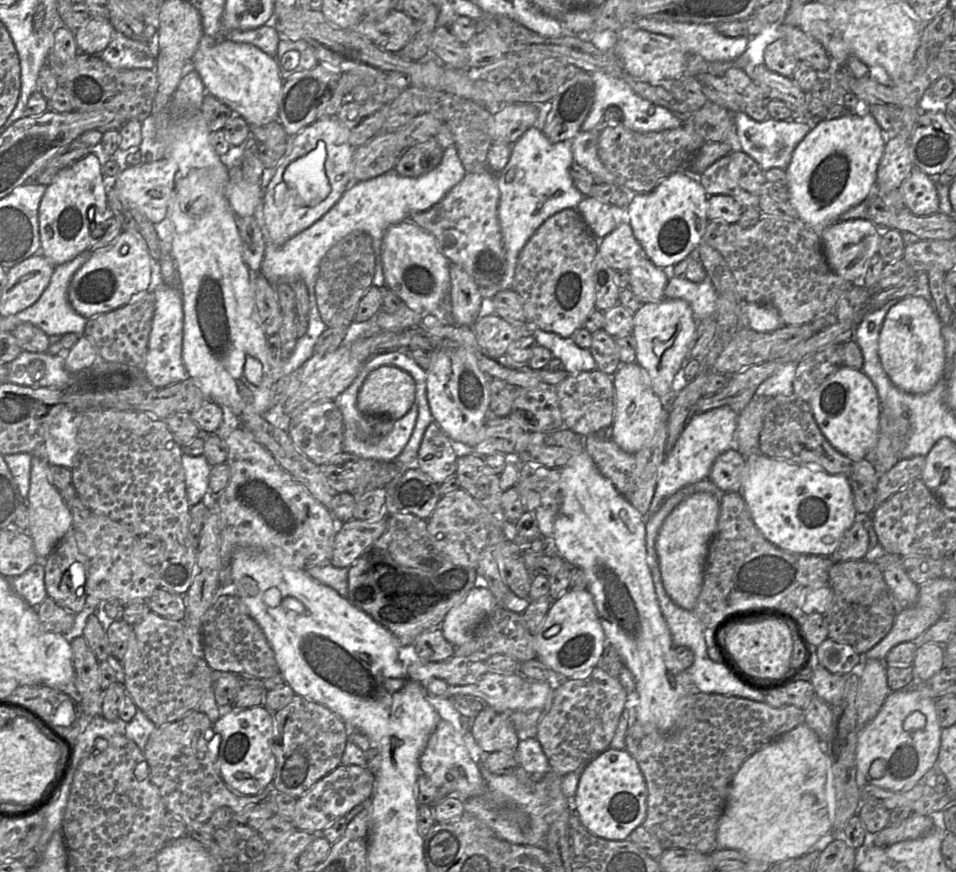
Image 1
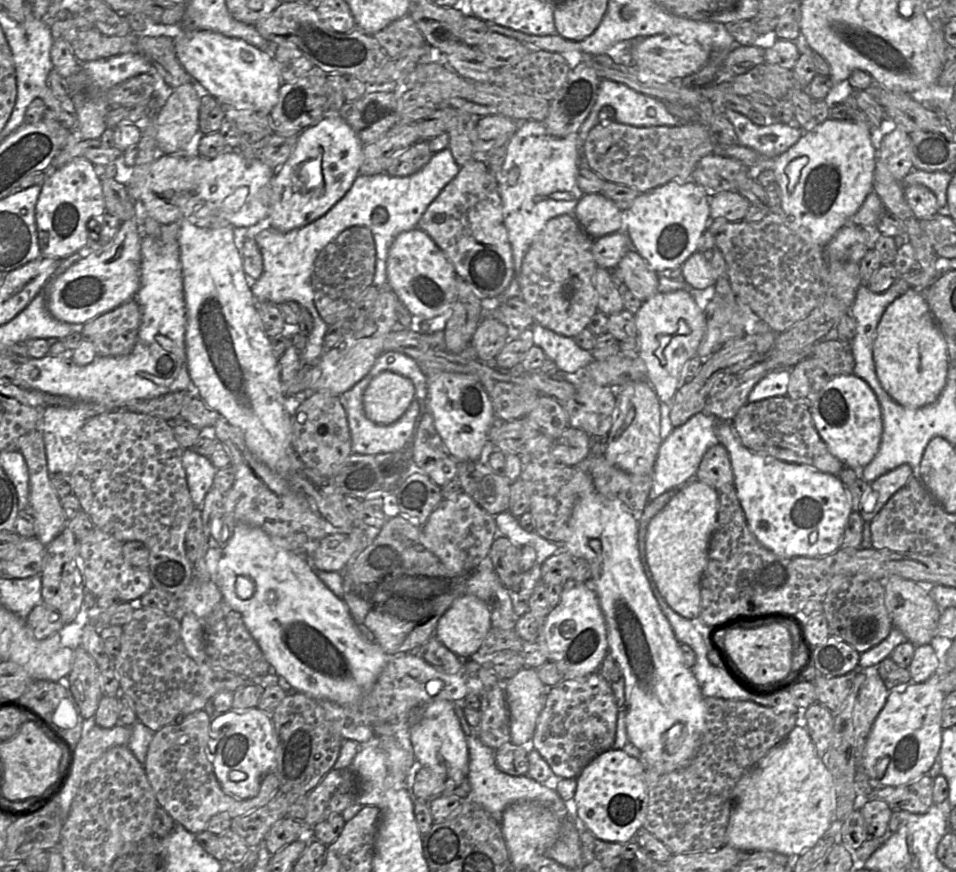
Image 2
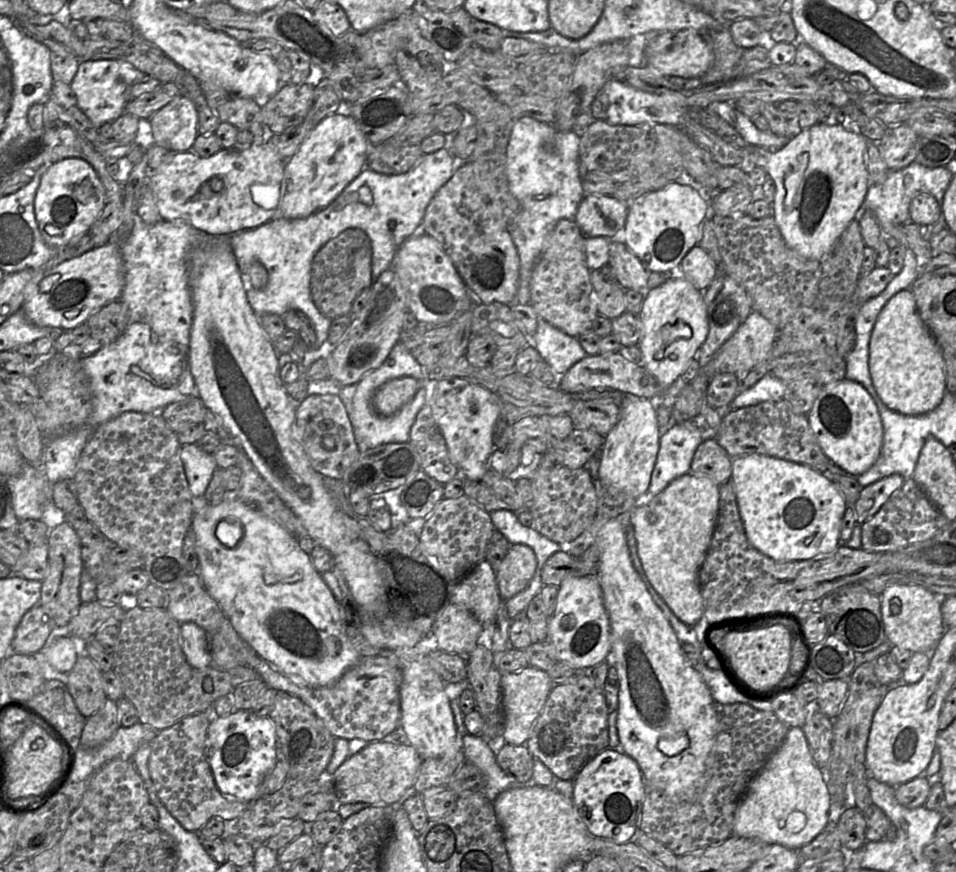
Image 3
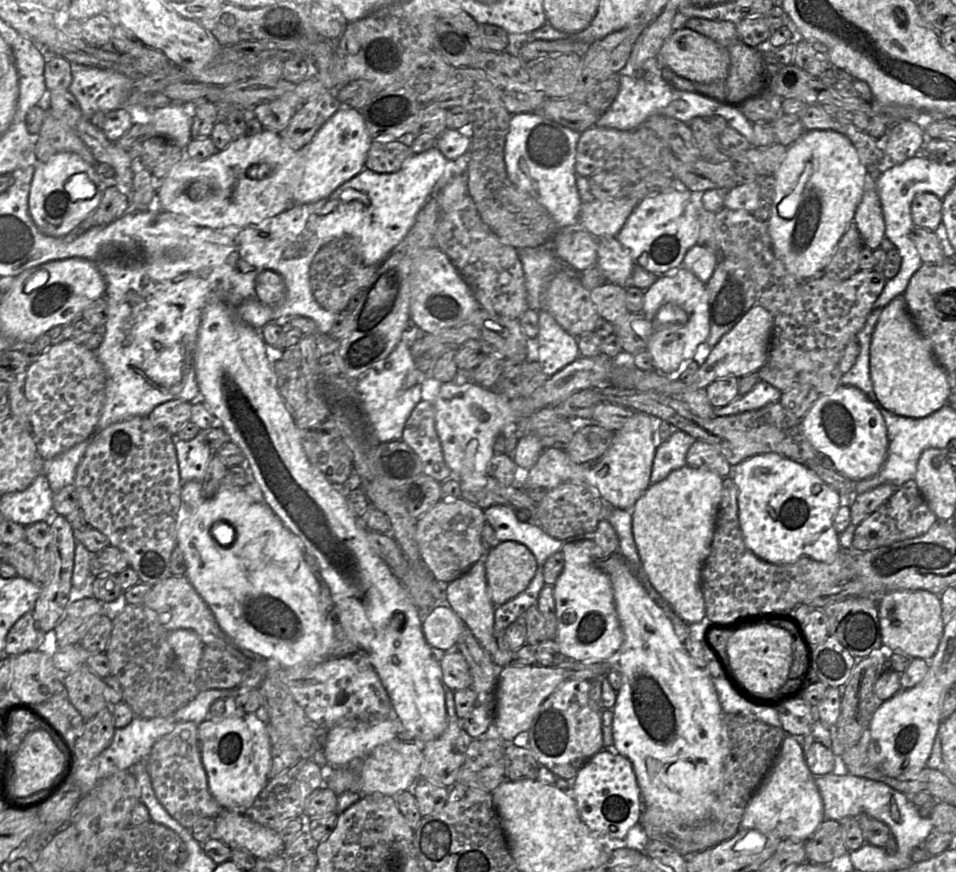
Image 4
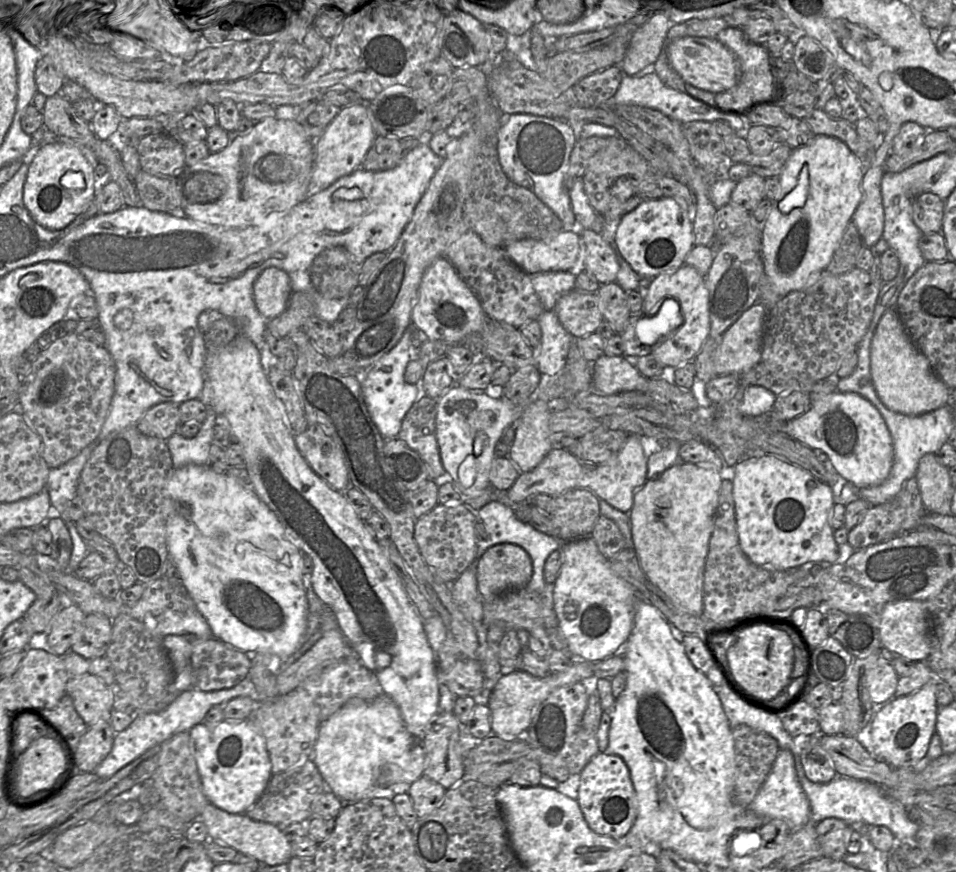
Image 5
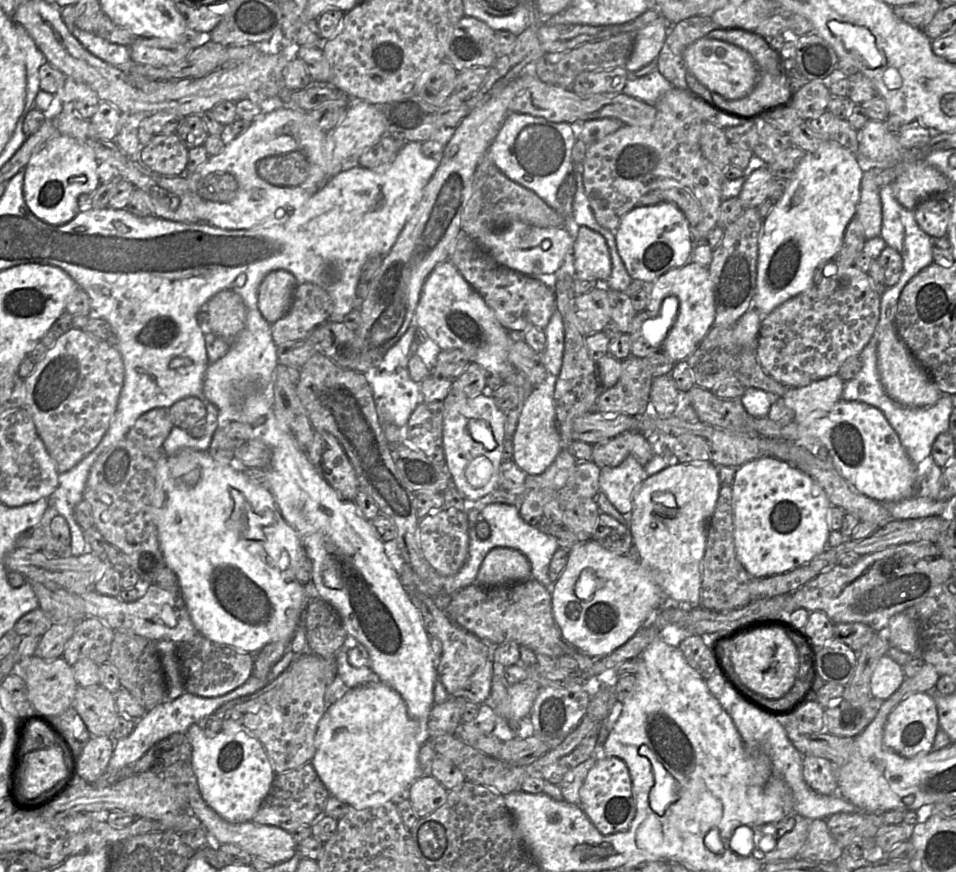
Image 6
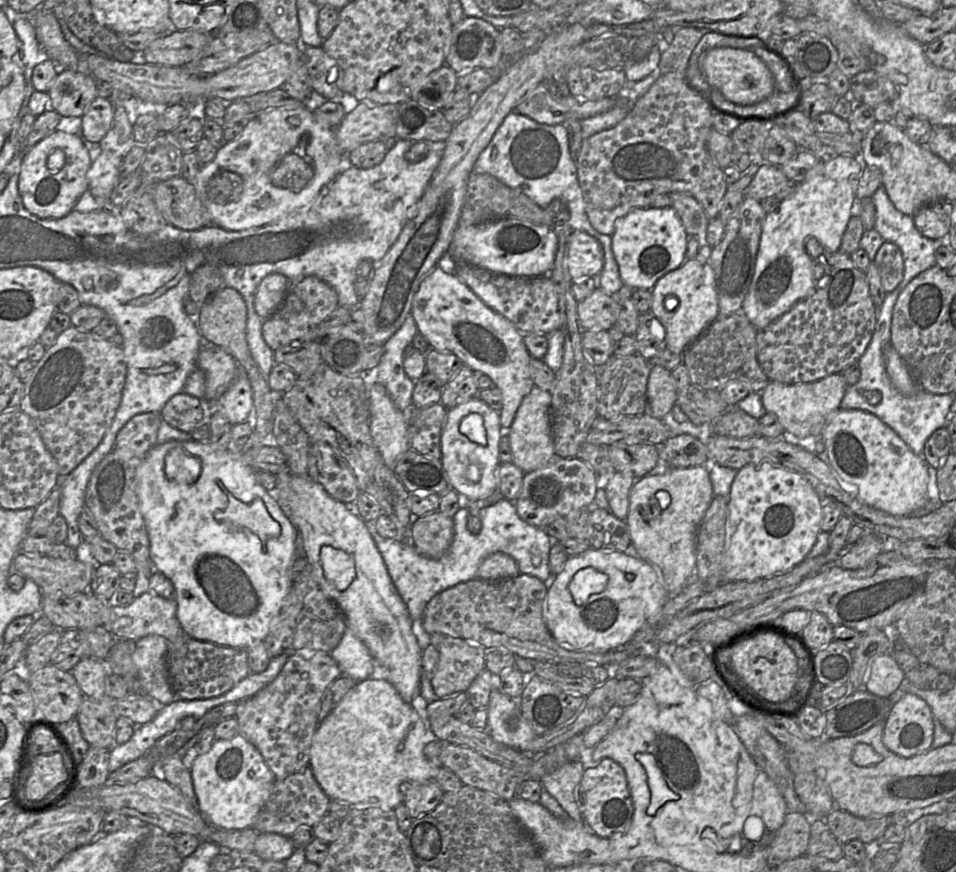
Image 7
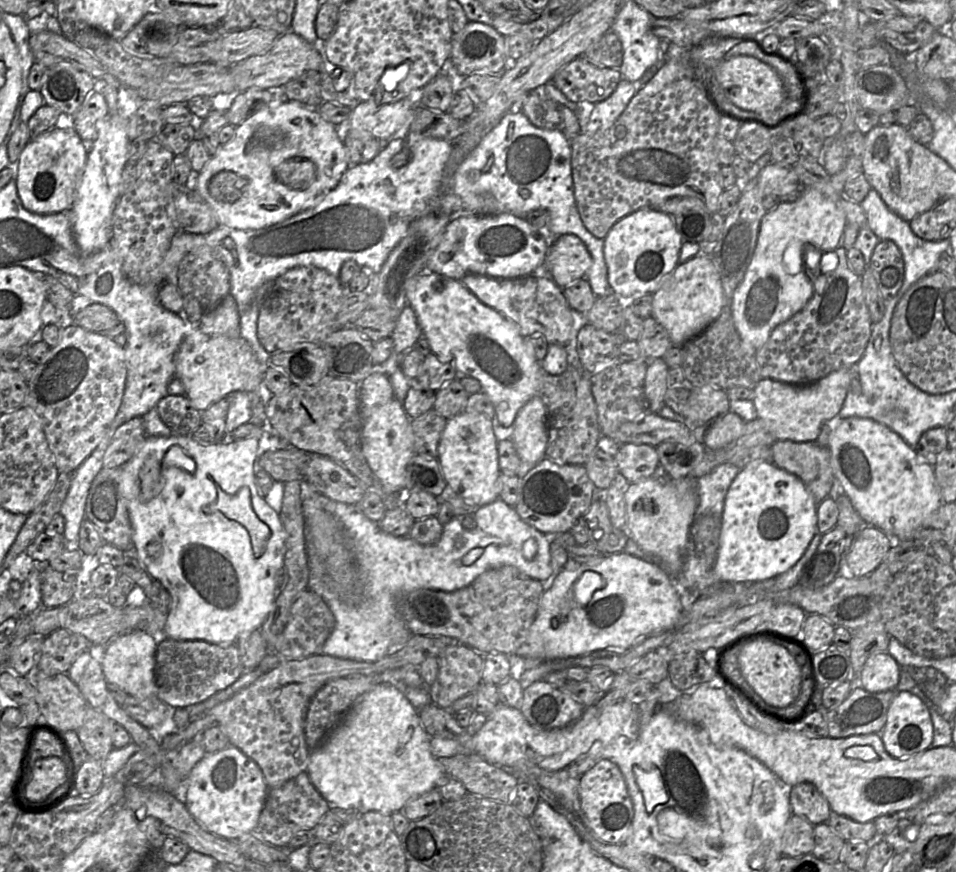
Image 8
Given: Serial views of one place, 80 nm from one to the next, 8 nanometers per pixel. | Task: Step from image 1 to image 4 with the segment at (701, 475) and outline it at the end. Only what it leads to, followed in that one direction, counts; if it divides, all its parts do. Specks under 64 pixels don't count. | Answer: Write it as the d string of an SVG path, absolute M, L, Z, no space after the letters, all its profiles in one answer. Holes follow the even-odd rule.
M674 429L670 437L656 448L650 483L657 483L686 465L687 451L695 440L690 434Z

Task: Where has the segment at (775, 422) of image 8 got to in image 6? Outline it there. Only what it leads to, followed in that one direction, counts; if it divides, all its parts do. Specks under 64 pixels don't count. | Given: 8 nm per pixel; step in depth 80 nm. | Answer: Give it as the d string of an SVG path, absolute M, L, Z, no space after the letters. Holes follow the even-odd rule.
M837 374L814 381L807 386L789 388L780 398L794 411L794 421L807 426L811 421L824 417L836 402L842 399L845 381Z

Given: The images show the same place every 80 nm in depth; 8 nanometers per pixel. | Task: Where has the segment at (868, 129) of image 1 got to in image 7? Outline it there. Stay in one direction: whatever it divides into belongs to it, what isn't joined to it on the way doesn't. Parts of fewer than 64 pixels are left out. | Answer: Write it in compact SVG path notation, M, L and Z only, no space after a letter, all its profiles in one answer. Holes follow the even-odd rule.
M861 153L855 157L839 155L824 162L819 161L808 172L806 179L797 185L791 196L782 200L775 210L766 213L752 281L741 308L757 330L770 325L813 291L814 259L807 253L805 244L808 240L815 239L823 247L824 252L834 253L840 249L843 234L852 217L851 209L856 199L855 192L864 167L866 164Z

